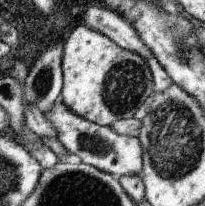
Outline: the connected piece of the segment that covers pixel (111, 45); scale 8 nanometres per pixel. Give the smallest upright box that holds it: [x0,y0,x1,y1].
[62,25,153,126]

